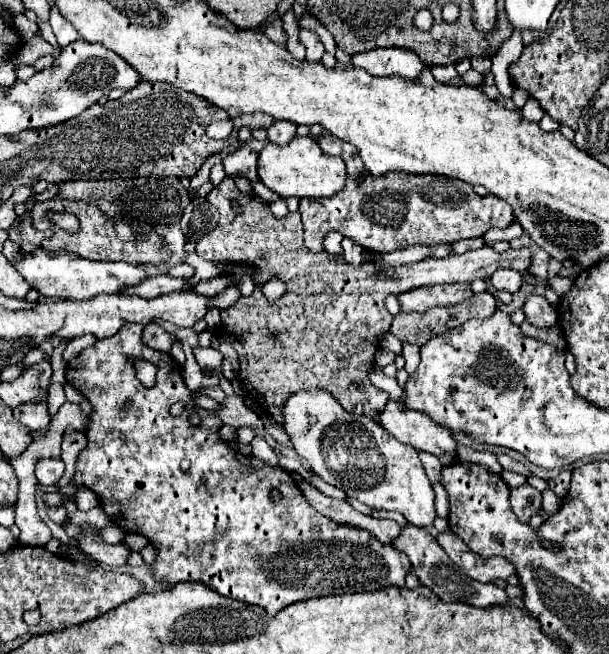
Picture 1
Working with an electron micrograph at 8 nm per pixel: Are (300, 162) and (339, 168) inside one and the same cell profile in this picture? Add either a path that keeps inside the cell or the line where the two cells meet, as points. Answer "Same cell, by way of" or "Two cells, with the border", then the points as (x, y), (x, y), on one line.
Same cell, by way of (320, 164)

